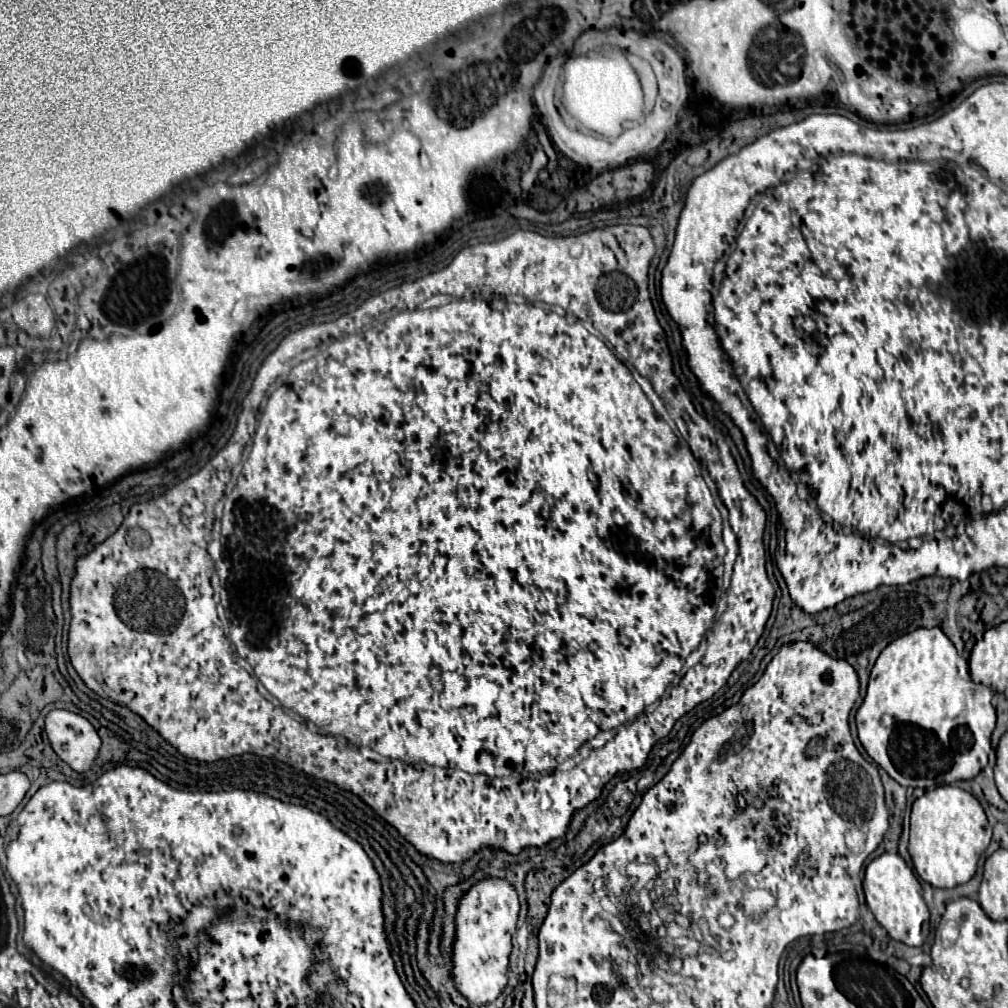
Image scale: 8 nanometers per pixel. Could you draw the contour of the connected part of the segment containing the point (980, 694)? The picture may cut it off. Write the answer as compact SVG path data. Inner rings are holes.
M933 627L933 629L915 629L911 633L905 633L901 635L899 639L895 639L893 643L889 643L877 663L873 665L871 669L871 677L869 677L869 687L867 687L867 695L863 699L863 705L859 707L857 711L857 731L859 731L859 739L867 751L867 755L877 763L881 765L897 783L901 783L903 787L917 787L917 785L925 785L927 789L933 789L937 785L947 785L947 783L953 783L953 781L959 781L959 779L973 779L979 775L981 771L988 764L988 755L992 750L991 746L991 735L993 729L996 726L996 710L991 703L993 699L993 691L985 685L975 685L972 681L969 673L969 663L968 660L961 657L953 643L949 641L949 637L939 629L939 627ZM885 715L891 715L893 717L893 723L883 723L883 717Z

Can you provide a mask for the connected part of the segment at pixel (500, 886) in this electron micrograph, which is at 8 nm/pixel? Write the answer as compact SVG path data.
M505 879L479 881L459 903L457 941L453 945L453 981L457 989L473 1005L495 1001L507 985L507 963L511 953L511 937L519 915L519 899Z

